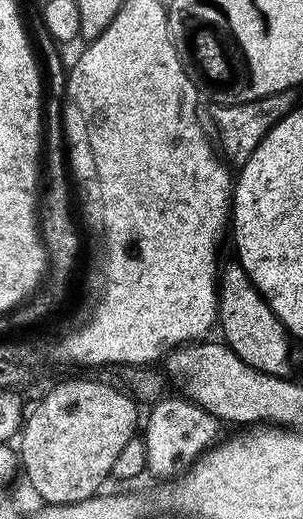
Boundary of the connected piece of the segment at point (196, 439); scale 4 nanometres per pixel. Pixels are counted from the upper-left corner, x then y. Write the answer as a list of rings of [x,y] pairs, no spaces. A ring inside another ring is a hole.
[[[169,397],[157,400],[149,408],[146,431],[142,433],[142,438],[147,449],[147,472],[158,477],[173,478],[177,472],[189,469],[219,438],[220,421],[184,397]]]

